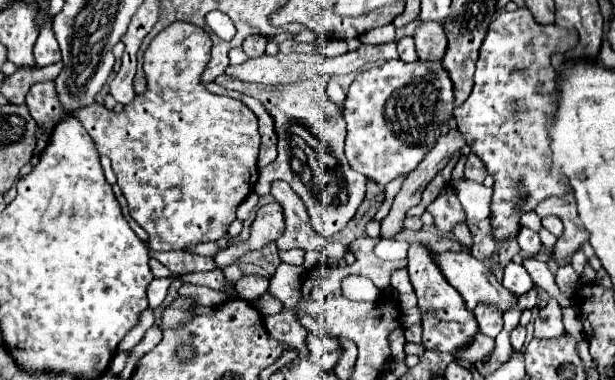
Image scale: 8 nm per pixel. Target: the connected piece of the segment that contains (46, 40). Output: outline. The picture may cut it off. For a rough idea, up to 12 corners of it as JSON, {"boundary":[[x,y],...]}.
{"boundary":[[52,16],[44,18],[40,36],[34,44],[36,68],[60,60],[54,32],[50,32]]}

